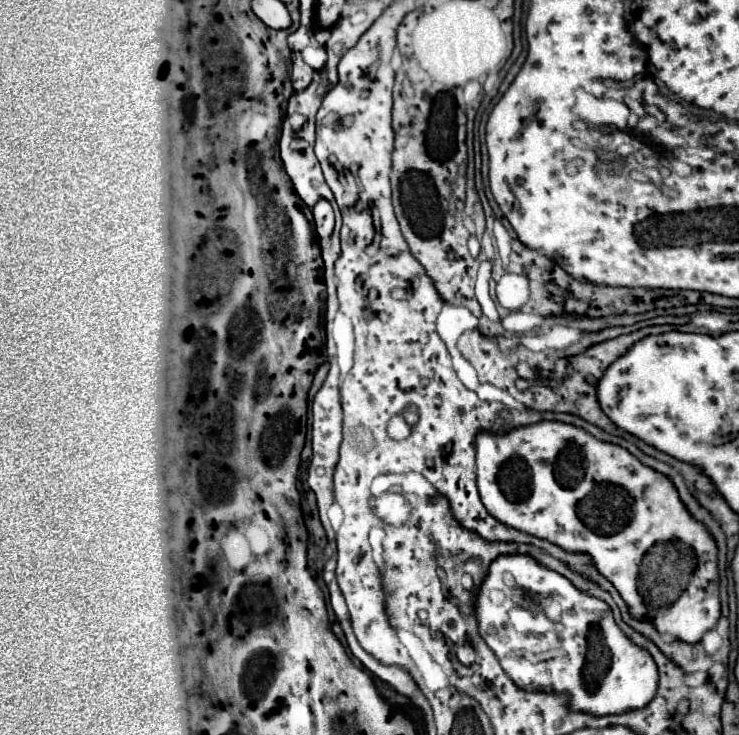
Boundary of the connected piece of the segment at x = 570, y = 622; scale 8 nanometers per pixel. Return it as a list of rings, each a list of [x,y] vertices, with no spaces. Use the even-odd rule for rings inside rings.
[[[500,556],[492,562],[490,574],[476,596],[478,628],[484,642],[496,654],[504,672],[524,692],[558,692],[568,696],[568,708],[592,716],[624,714],[644,708],[656,696],[658,668],[652,656],[632,644],[616,626],[606,602],[576,590],[564,576],[542,568],[530,556]],[[516,594],[538,594],[558,598],[564,606],[562,624],[566,626],[566,650],[554,644],[554,636],[516,634],[508,622]]]

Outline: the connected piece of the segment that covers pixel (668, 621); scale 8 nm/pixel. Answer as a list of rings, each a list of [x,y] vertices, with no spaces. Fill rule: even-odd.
[[[544,420],[538,424],[514,428],[504,436],[478,434],[476,474],[478,474],[480,500],[490,516],[494,516],[498,522],[514,530],[526,532],[540,540],[548,540],[566,552],[588,554],[596,570],[606,580],[610,580],[612,586],[618,590],[632,618],[650,620],[660,634],[666,634],[672,640],[682,640],[688,644],[700,642],[704,632],[716,626],[720,618],[720,600],[718,600],[718,568],[716,568],[714,540],[708,534],[708,530],[688,514],[670,478],[644,466],[628,450],[616,444],[600,442],[582,428],[564,422]],[[636,578],[638,588],[642,588],[642,596],[646,596],[650,604],[672,604],[672,606],[652,608],[644,604],[642,596],[636,590]]]

